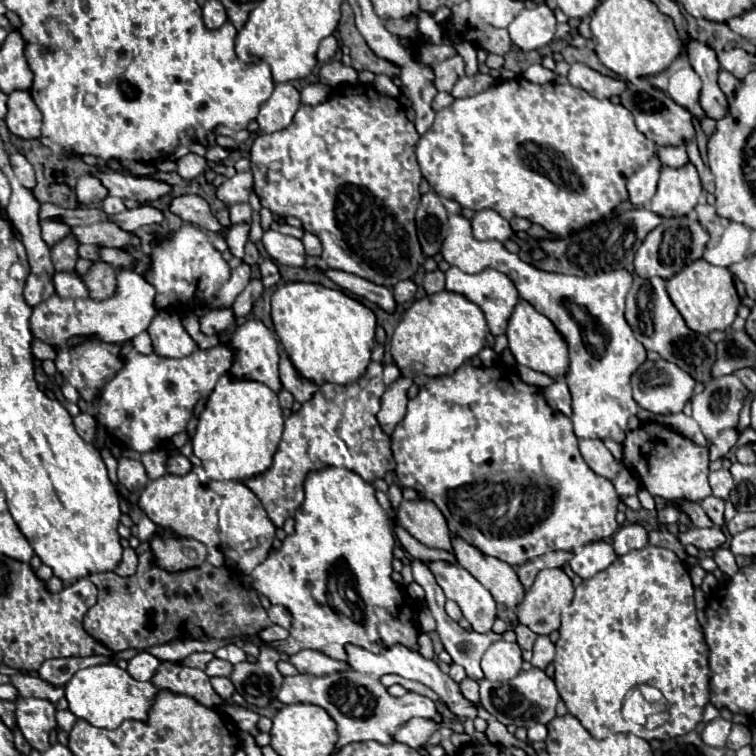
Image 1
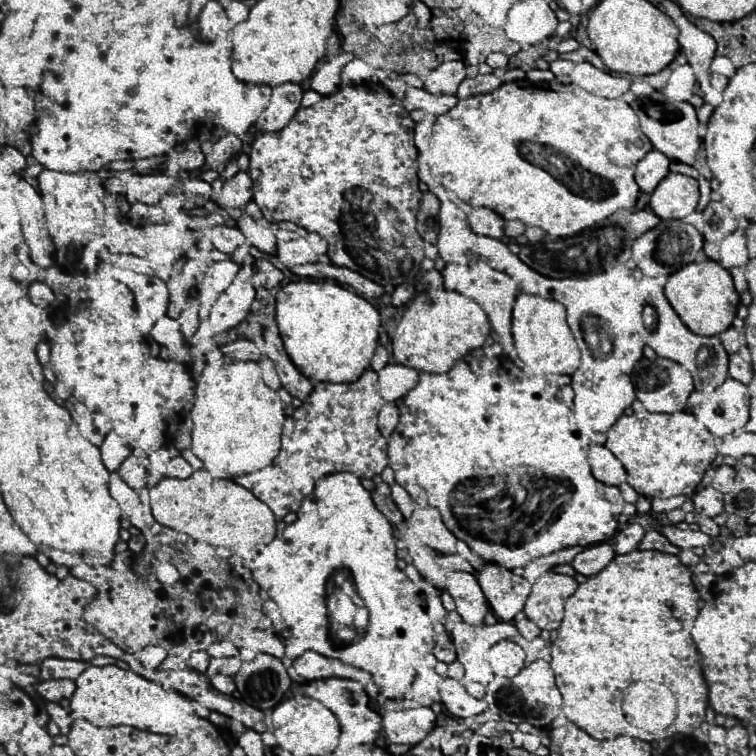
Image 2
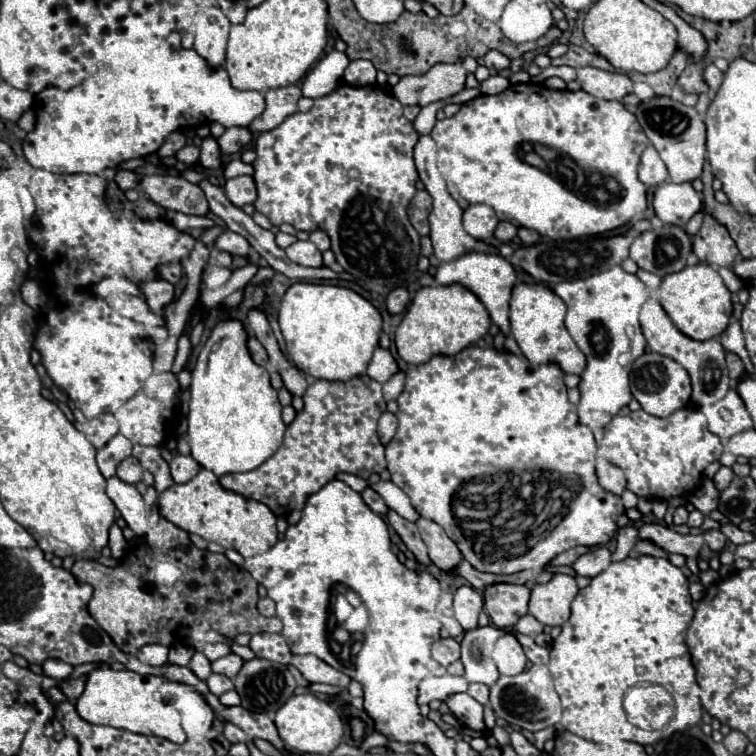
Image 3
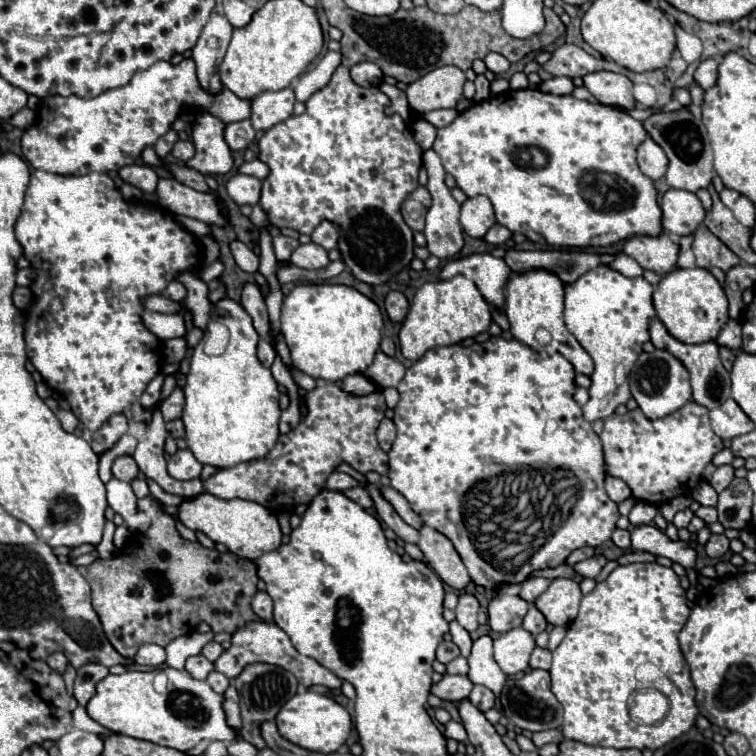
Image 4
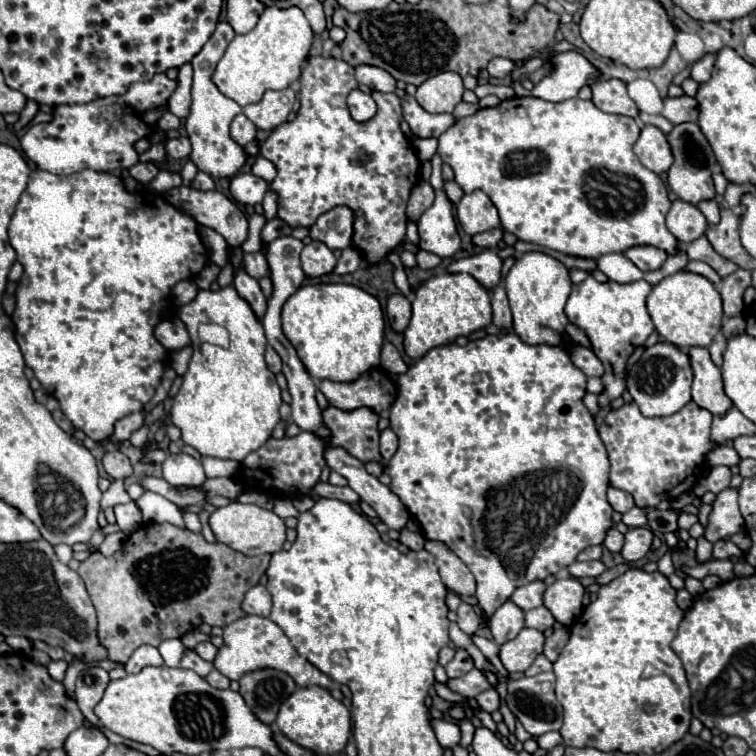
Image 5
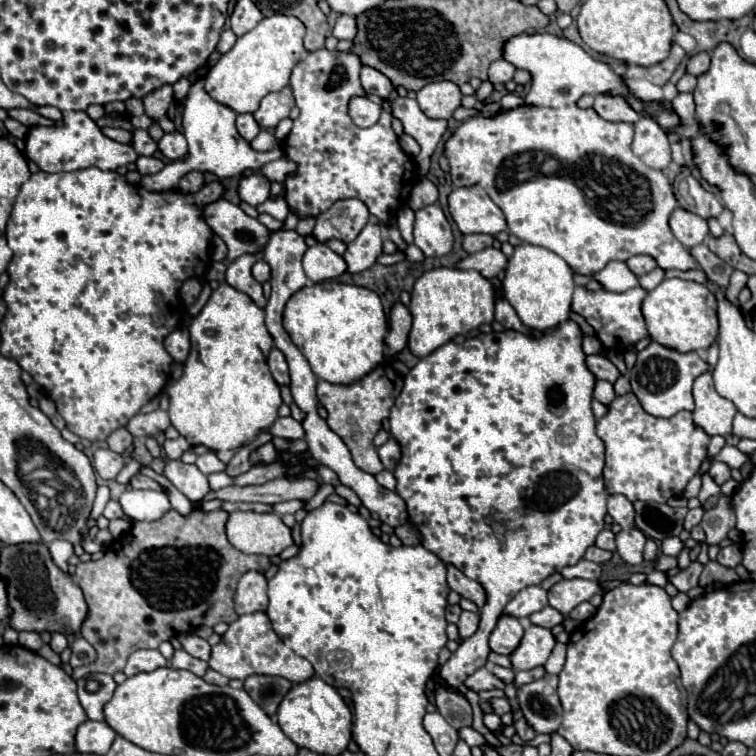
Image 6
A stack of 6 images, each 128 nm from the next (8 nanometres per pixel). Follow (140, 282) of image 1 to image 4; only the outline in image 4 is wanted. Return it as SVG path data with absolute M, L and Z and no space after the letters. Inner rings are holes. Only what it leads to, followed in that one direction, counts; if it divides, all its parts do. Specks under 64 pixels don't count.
M174 280L172 284L168 284L168 288L164 290L164 296L168 296L170 300L176 300L176 302L180 302L180 300L184 300L186 298L186 288L184 288L184 284L180 284L178 280Z

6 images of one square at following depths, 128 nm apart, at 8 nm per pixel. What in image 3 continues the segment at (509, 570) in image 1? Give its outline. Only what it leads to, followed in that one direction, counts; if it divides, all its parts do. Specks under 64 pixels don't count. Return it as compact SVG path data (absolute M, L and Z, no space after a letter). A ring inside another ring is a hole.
M494 584L484 590L484 606L492 624L500 630L512 630L516 620L528 614L530 588L516 584Z

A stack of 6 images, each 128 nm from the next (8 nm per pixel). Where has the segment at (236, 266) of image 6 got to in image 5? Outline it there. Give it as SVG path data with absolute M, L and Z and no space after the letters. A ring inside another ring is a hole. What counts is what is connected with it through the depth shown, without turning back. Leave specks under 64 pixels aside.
M272 218L266 228L262 230L262 246L266 246L270 240L278 238L278 236L290 236L292 234L292 228L288 228L288 224L284 224L284 220L280 218ZM238 268L236 274L234 274L234 288L252 306L254 314L258 318L262 318L264 312L266 312L266 298L264 298L264 294L260 290L258 280L248 276L248 272L244 272L244 268Z

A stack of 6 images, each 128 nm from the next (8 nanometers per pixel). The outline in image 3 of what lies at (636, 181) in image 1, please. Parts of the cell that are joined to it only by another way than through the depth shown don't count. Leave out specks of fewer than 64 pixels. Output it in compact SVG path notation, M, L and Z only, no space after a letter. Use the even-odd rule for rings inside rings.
M648 146L642 154L640 166L638 166L638 178L646 184L646 186L658 186L662 182L668 180L668 170L664 166L664 162L660 160L656 148Z

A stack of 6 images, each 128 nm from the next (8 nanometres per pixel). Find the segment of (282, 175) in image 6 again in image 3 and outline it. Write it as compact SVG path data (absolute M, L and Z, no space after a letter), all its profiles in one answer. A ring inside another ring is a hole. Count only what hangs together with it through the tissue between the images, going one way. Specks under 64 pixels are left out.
M232 160L232 162L224 168L224 176L226 176L226 178L236 178L236 176L242 176L242 174L252 176L252 174L254 174L254 166L252 166L252 164L246 164L246 162L242 162L242 160Z

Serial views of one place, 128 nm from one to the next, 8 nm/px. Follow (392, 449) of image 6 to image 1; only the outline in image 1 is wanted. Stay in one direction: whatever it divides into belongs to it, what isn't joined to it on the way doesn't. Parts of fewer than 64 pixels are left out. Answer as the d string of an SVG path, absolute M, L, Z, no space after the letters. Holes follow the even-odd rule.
M398 378L390 388L386 388L382 396L382 408L378 412L378 422L382 430L390 436L396 424L404 418L406 414L406 390L412 386L412 378Z

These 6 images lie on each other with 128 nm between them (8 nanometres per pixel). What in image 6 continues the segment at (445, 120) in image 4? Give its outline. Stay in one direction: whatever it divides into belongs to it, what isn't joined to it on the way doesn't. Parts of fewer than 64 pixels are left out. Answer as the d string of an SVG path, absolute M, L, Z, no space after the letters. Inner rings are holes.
M400 96L396 100L392 100L392 116L402 122L404 134L412 136L420 144L422 154L416 158L416 168L418 168L418 174L426 176L430 170L430 158L432 158L438 142L446 134L448 122L428 118L420 110L416 100L400 98Z

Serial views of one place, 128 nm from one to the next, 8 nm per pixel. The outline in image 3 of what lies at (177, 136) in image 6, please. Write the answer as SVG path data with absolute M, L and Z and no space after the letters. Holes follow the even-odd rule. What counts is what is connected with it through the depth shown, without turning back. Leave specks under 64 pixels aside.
M184 146L184 148L180 148L180 152L176 152L176 158L184 164L194 164L198 160L198 156L200 156L200 150L196 146Z

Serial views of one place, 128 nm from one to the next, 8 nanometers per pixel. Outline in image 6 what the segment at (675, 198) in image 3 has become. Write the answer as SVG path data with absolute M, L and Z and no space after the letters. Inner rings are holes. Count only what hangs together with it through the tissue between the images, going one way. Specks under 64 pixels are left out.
M676 208L672 212L670 228L672 228L672 234L676 236L676 240L688 250L702 244L704 236L708 236L706 220L702 220L700 216L696 216L692 212L686 212L682 208Z

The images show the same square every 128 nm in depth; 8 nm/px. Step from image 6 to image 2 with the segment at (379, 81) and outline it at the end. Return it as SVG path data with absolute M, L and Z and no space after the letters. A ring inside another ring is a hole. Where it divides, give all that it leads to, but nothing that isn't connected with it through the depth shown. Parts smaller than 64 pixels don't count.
M354 58L352 62L348 62L344 66L344 72L342 72L344 84L360 84L360 82L366 82L366 80L372 80L372 70L364 60Z

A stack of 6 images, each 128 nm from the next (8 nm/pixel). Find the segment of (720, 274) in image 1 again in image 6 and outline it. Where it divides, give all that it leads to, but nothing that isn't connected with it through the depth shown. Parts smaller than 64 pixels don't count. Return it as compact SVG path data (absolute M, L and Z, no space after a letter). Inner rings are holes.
M680 278L662 280L652 292L646 294L642 302L642 314L648 334L654 342L676 352L706 350L718 336L718 316L714 294L698 282L688 282Z

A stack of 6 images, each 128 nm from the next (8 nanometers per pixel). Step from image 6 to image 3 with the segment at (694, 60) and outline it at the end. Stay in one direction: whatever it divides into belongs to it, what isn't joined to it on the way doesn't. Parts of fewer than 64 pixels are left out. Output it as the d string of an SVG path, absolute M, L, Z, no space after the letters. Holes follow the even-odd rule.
M714 64L706 66L706 70L704 70L704 82L706 82L712 90L716 90L716 88L720 86L720 82L722 82L722 72L720 72Z

